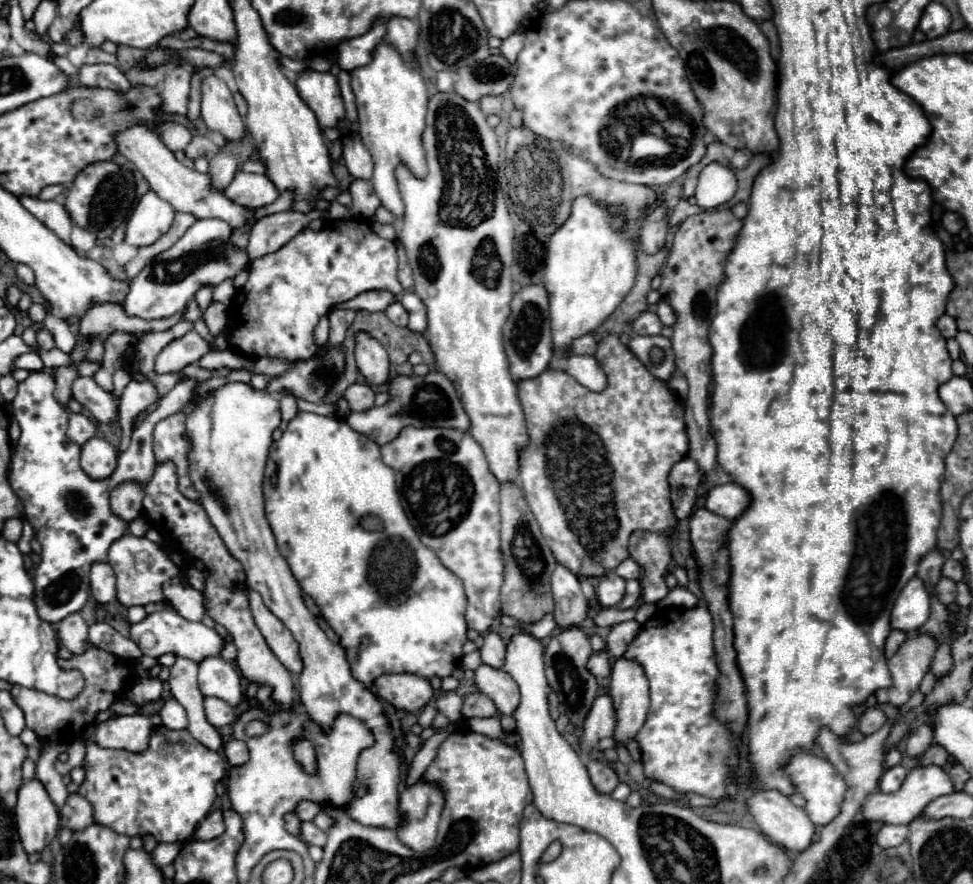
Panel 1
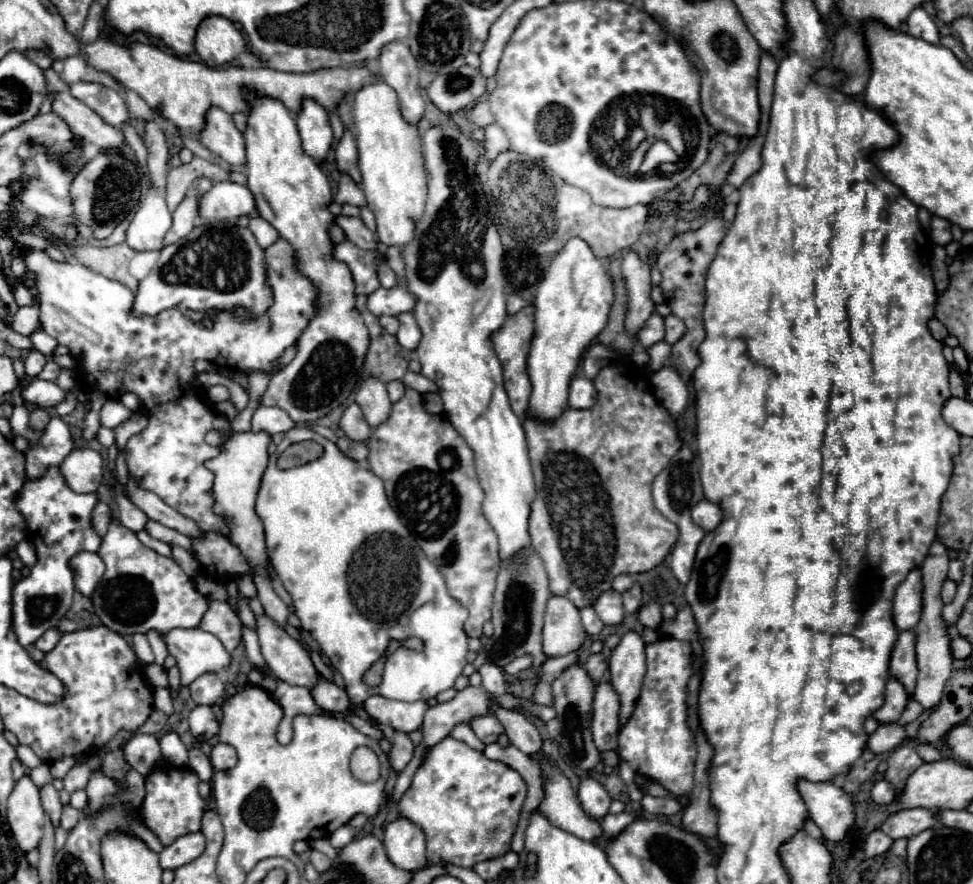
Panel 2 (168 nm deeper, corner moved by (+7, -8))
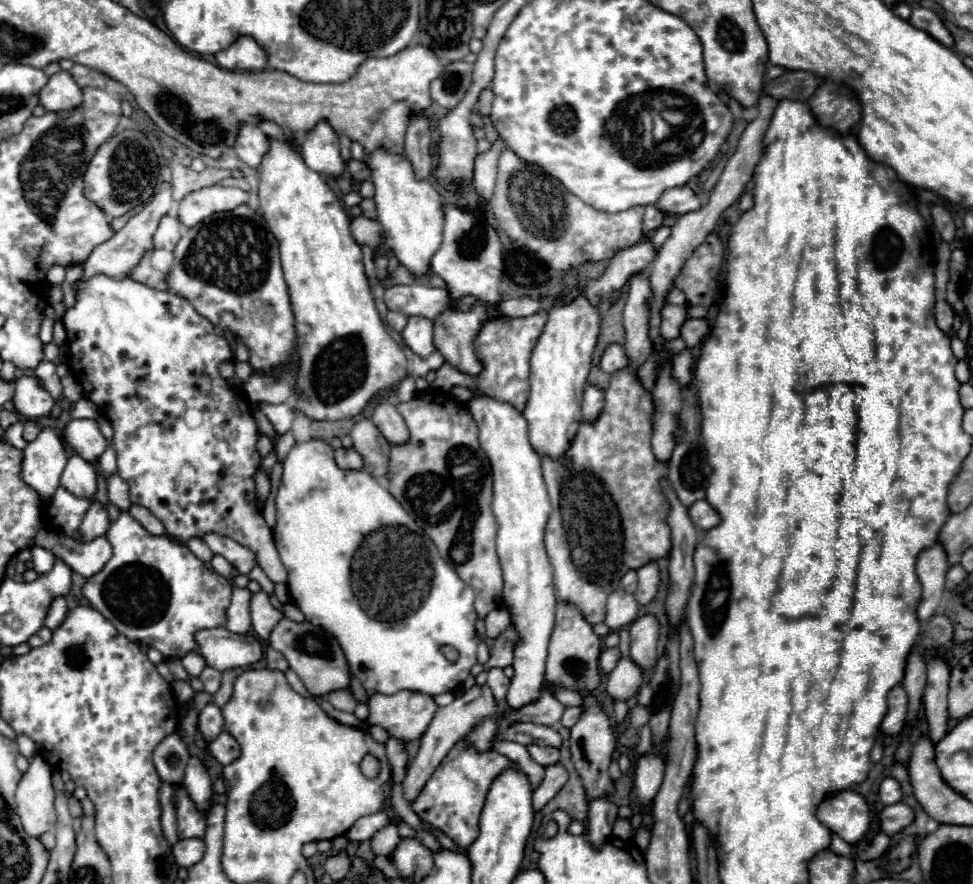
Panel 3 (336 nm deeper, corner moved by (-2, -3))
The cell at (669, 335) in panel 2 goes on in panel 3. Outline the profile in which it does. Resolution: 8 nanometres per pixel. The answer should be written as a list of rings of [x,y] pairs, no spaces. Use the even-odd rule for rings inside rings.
[[[690,318],[690,320],[684,322],[682,334],[680,334],[680,336],[682,336],[682,340],[686,342],[686,346],[694,348],[694,346],[698,346],[698,344],[702,342],[702,338],[708,334],[708,330],[710,330],[708,320],[696,320],[696,318]]]

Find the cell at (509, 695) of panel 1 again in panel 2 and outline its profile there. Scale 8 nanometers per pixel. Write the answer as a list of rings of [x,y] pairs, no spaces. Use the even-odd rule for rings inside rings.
[[[491,703],[491,711],[493,715],[499,719],[499,723],[503,725],[509,741],[521,749],[525,755],[531,755],[531,751],[539,751],[541,749],[541,735],[537,731],[537,727],[525,717],[523,711],[517,709],[505,709],[497,703]]]

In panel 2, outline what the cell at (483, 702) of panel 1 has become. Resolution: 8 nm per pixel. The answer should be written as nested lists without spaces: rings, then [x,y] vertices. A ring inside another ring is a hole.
[[[485,713],[485,715],[477,715],[471,719],[471,729],[475,731],[475,735],[487,745],[487,743],[495,743],[499,733],[503,731],[503,727],[499,727],[499,721],[495,719],[493,713]]]

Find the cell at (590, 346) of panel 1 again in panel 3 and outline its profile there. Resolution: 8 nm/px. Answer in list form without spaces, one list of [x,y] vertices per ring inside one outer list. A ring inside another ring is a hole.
[[[610,344],[606,348],[606,352],[602,354],[602,360],[600,360],[600,368],[608,374],[616,372],[616,370],[622,370],[628,366],[628,358],[624,358],[624,348],[620,344]]]

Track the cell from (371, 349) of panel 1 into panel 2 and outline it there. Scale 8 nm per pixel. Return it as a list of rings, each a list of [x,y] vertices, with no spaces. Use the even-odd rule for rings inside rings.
[[[367,377],[359,383],[355,401],[363,409],[363,415],[371,427],[377,427],[379,423],[383,423],[391,413],[387,385],[375,377]]]

